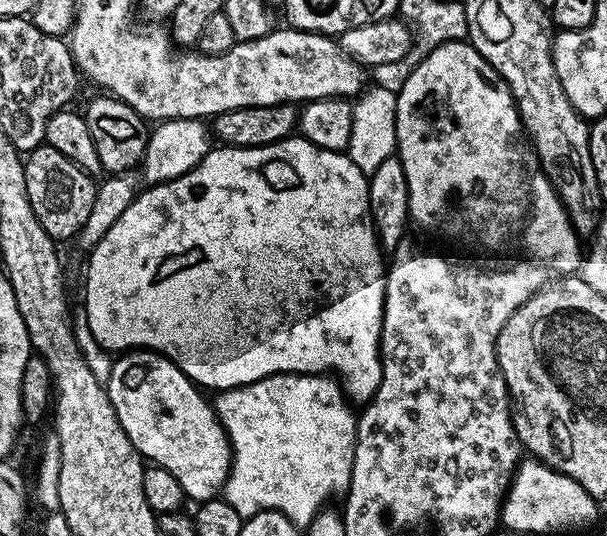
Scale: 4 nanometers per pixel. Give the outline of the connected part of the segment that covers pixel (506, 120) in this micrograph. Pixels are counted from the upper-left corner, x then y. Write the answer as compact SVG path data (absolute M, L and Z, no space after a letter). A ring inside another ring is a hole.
M468 41L443 43L441 46L435 47L427 58L423 59L422 63L411 72L411 76L407 77L406 83L403 84L401 92L397 95L397 154L399 157L394 156L383 160L383 164L379 164L379 168L375 168L375 172L368 175L369 214L373 217L378 242L383 246L388 245L389 242L390 249L397 248L404 239L403 232L409 222L410 212L412 218L425 228L449 226L451 233L466 234L467 237L474 238L479 245L490 246L493 250L507 245L512 238L517 238L518 244L529 253L526 255L530 259L547 264L548 269L550 271L557 270L553 272L558 275L569 276L580 271L583 246L577 243L579 235L570 224L565 206L561 203L557 191L549 183L548 176L542 174L539 169L537 156L533 152L532 145L527 141L527 135L521 125L521 114L517 111L517 102L513 99L513 94L507 88L505 81L499 76L499 72L495 72L495 68L491 68L491 64L487 64L487 60L483 60L483 56L479 56L479 52L474 46L470 46Z

